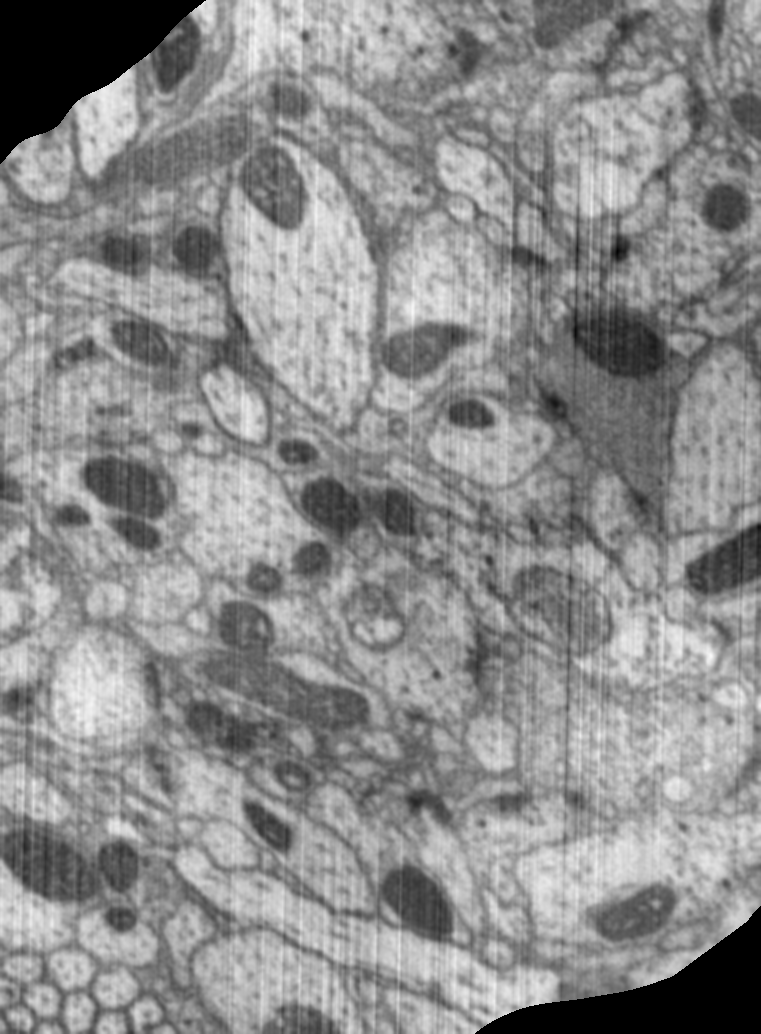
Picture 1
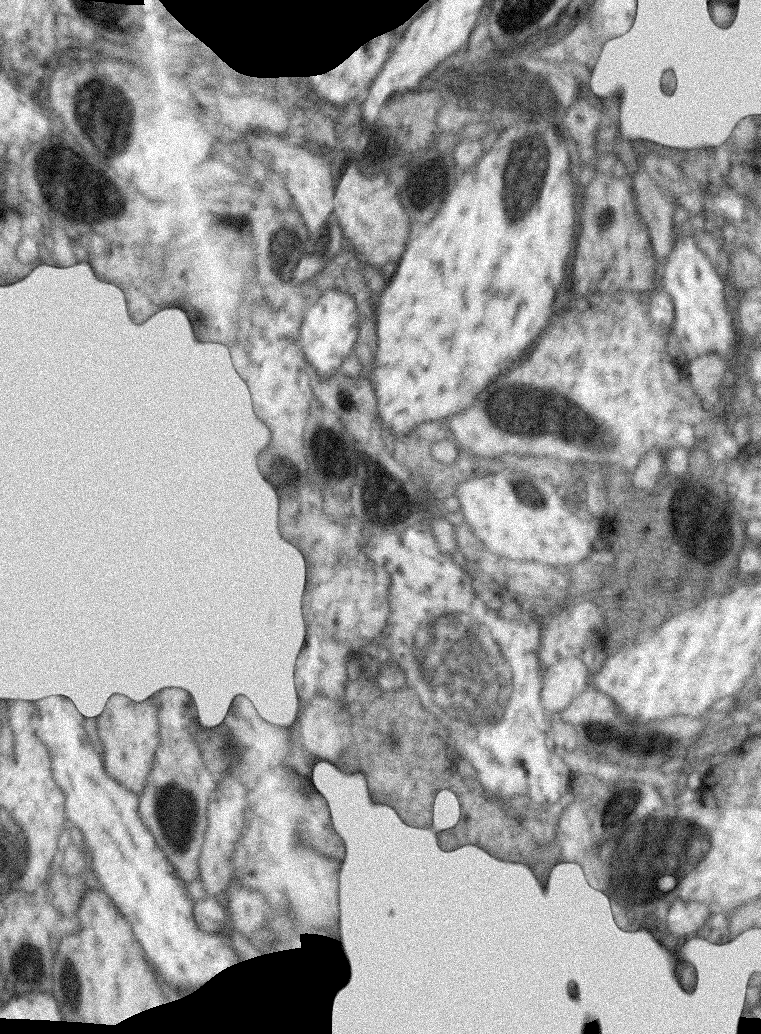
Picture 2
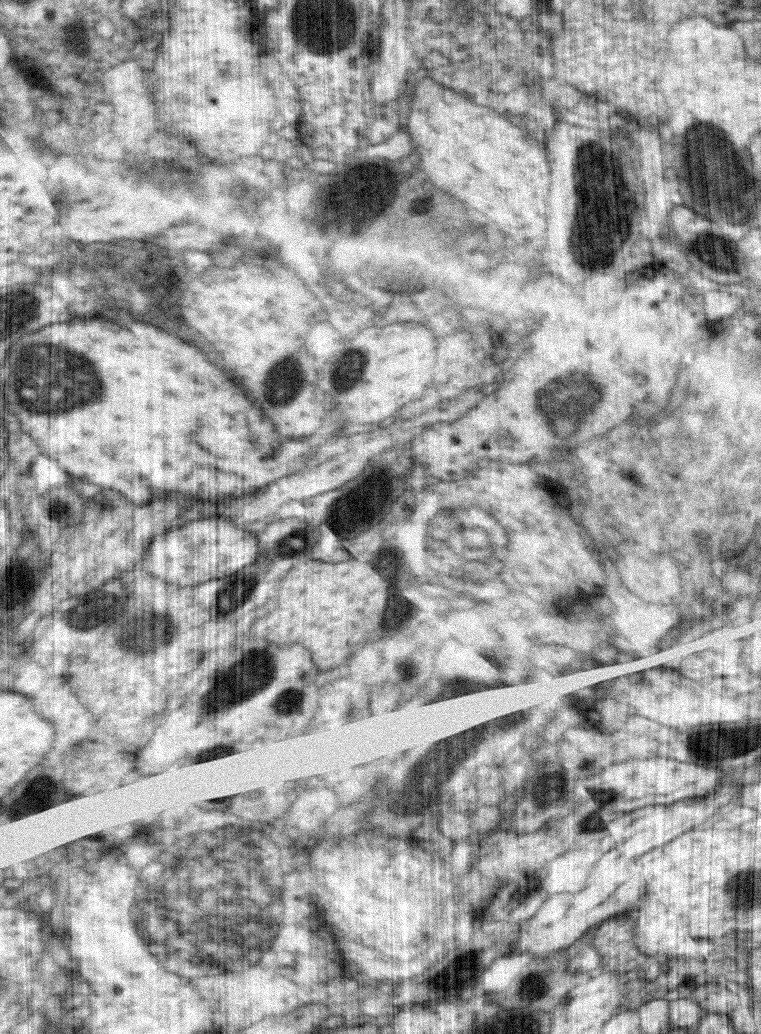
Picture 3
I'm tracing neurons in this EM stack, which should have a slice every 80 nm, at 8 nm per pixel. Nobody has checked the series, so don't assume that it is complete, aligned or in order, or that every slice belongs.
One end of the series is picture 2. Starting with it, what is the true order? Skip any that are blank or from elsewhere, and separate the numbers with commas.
2, 1, 3

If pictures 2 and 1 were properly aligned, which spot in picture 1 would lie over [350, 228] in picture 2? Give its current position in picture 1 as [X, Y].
[174, 325]

